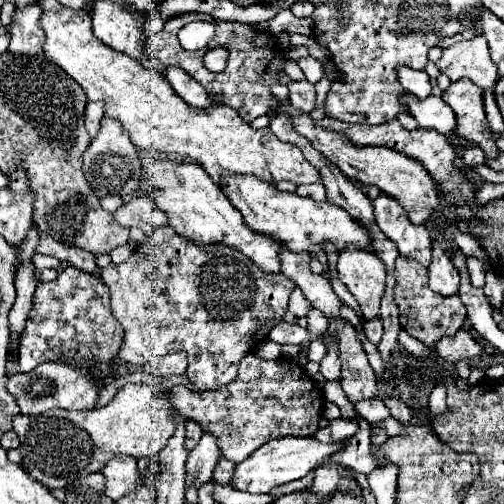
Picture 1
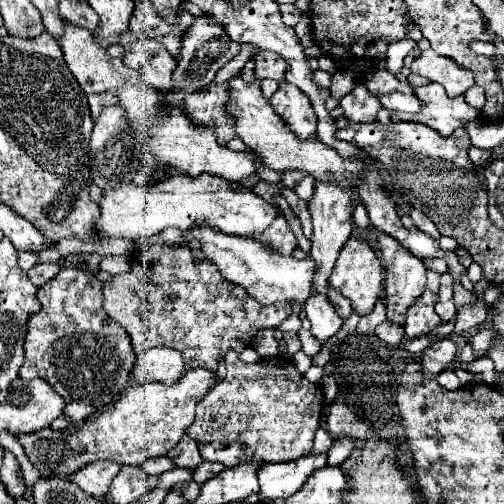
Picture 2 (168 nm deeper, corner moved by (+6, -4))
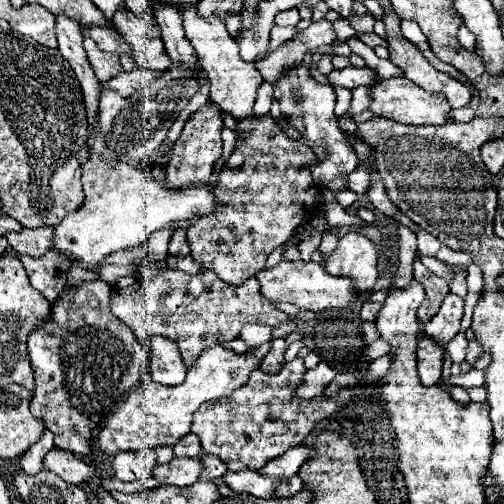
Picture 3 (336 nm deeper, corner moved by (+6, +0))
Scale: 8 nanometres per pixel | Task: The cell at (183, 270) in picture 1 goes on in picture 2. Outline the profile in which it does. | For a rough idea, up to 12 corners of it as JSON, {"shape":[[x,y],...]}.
{"shape":[[186,245],[104,281],[104,311],[134,353],[172,347],[186,369],[278,327],[258,303]]}

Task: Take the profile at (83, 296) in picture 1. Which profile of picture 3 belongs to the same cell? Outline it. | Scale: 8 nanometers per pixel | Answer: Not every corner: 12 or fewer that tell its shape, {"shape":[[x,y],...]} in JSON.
{"shape":[[112,287],[62,291],[28,337],[32,415],[92,455],[148,367]]}

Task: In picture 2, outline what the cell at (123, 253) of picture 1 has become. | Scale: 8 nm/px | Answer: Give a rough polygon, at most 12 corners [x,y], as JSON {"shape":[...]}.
{"shape":[[108,255],[100,261],[100,269],[118,275],[130,270],[130,259]]}

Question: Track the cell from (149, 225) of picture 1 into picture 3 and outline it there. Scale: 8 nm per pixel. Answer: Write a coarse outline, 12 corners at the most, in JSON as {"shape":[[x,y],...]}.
{"shape":[[178,229],[168,247],[168,255],[190,255],[186,231]]}

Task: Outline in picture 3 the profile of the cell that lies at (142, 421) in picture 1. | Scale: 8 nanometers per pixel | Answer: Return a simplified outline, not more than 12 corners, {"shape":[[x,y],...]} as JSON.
{"shape":[[208,347],[182,385],[134,387],[100,451],[176,445],[206,401],[248,383],[260,357]]}

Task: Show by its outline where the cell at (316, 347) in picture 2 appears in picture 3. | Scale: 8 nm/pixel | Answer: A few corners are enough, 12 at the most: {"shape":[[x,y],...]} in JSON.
{"shape":[[327,363],[308,369],[298,399],[314,399],[324,393],[337,375]]}

